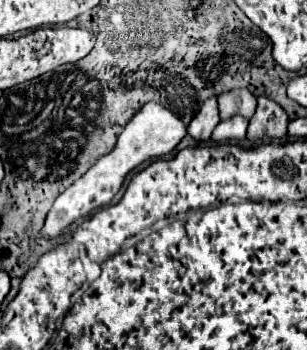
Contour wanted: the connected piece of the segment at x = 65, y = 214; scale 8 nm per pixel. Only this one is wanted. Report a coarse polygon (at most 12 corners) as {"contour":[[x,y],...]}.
{"contour":[[144,104],[112,152],[52,204],[42,234],[108,204],[132,168],[170,154],[186,124]]}

